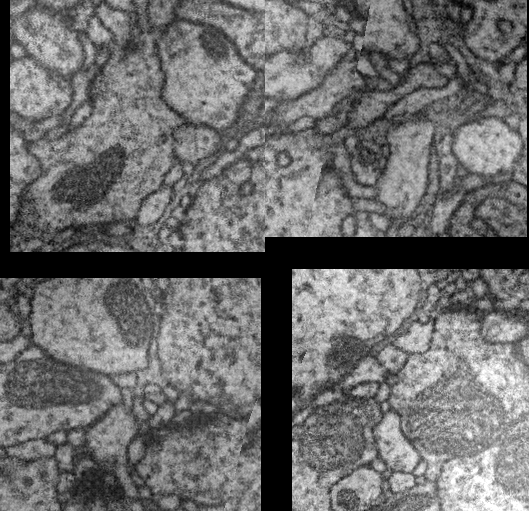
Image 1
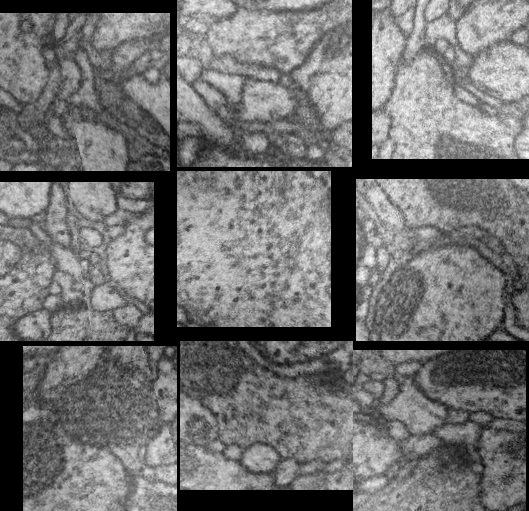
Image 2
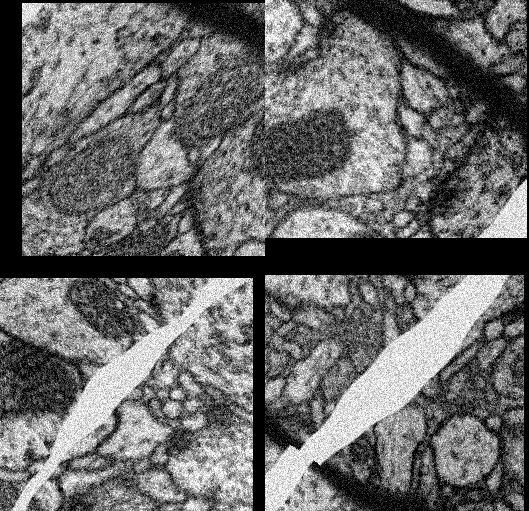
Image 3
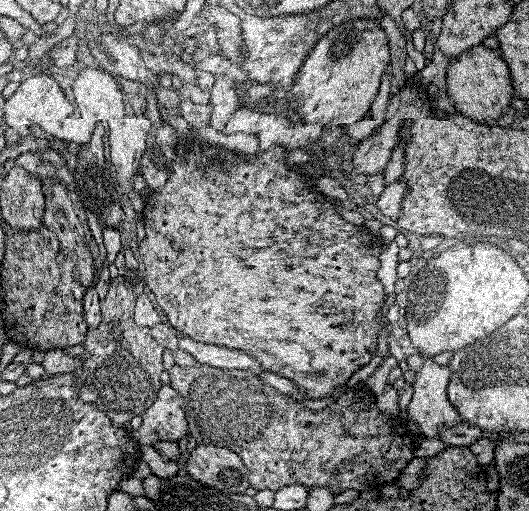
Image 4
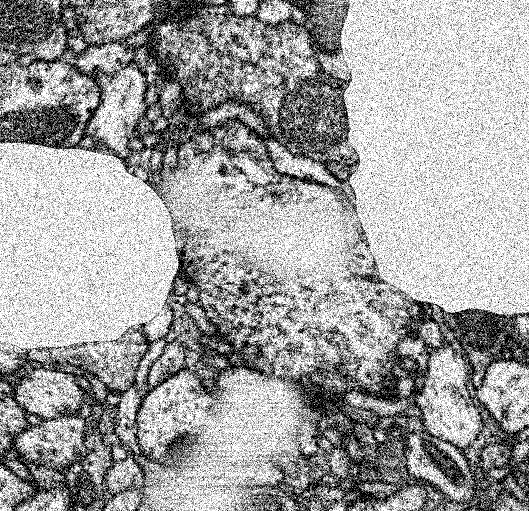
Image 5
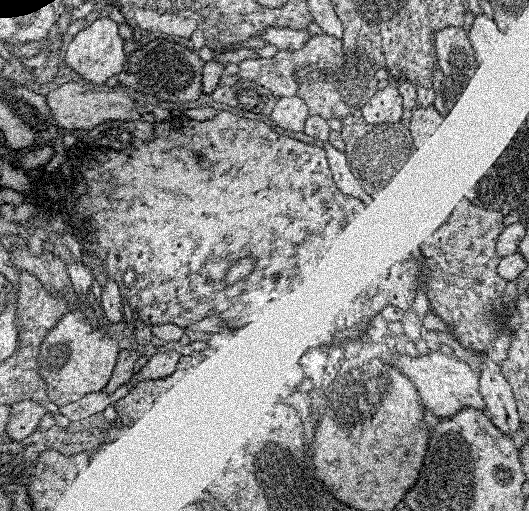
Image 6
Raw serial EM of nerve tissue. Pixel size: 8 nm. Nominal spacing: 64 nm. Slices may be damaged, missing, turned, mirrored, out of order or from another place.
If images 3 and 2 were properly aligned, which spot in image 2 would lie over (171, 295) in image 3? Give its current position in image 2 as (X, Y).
(311, 264)

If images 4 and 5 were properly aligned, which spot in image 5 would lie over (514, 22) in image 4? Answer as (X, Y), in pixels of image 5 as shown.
(8, 431)

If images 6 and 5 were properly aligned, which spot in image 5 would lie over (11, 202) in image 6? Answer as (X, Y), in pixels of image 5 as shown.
(348, 471)

